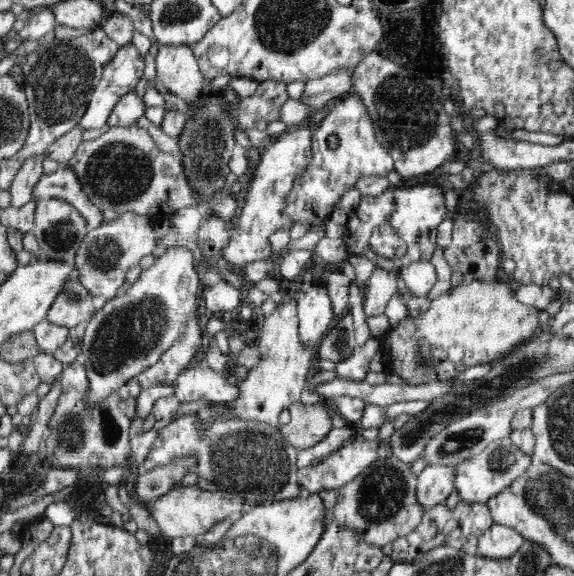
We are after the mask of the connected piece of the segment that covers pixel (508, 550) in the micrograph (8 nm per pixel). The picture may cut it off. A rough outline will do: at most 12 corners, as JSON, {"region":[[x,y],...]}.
{"region":[[492,523],[478,554],[509,558],[525,540],[516,529]]}

